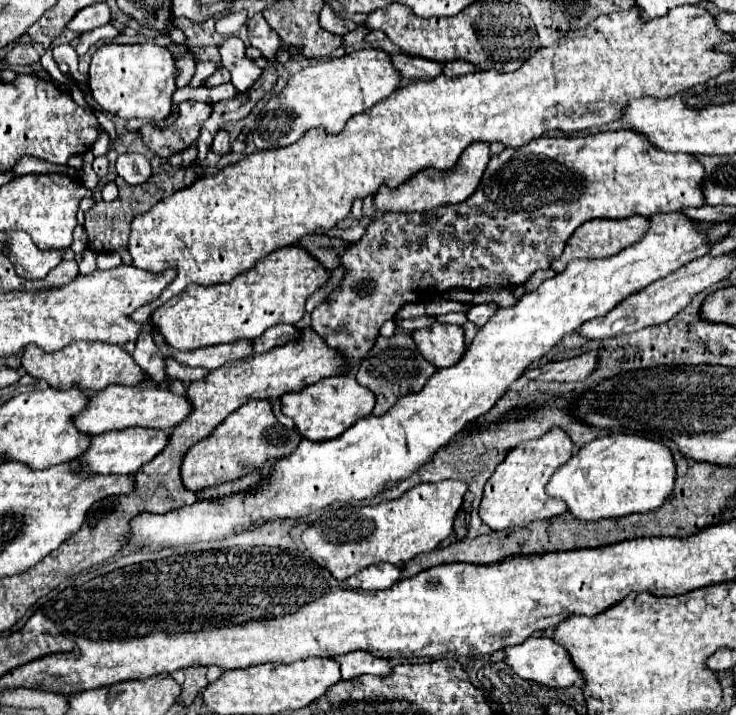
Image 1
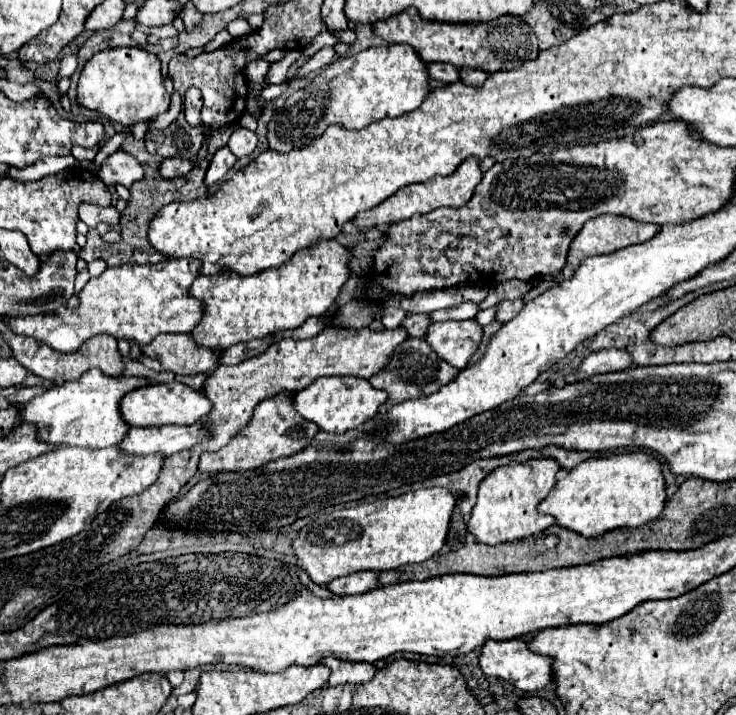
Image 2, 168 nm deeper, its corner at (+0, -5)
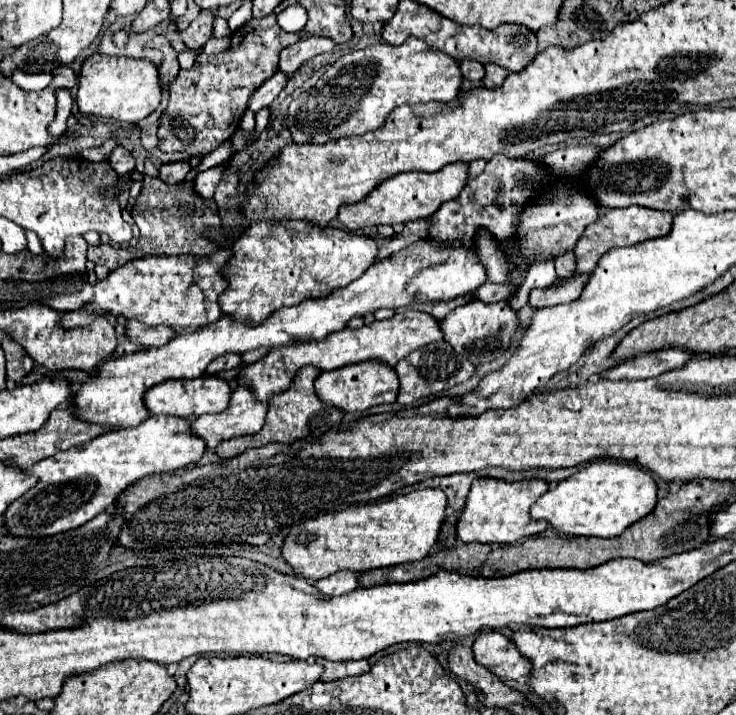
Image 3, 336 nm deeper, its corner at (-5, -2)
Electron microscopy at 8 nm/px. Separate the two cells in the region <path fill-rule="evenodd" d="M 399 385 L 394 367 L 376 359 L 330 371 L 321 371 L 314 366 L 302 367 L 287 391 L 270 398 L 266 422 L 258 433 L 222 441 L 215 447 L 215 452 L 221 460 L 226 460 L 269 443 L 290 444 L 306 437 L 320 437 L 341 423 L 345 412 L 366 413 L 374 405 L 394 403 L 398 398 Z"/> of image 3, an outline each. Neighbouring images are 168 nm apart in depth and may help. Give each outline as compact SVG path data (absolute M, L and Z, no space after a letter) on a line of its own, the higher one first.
M376 359L361 363L353 363L335 370L321 371L314 383L316 394L321 401L340 410L366 413L369 407L382 403L397 401L400 380L394 367Z
M314 366L300 368L292 386L287 391L273 395L270 398L269 411L262 429L258 433L254 433L254 435L234 437L219 443L215 447L215 452L220 459L231 459L237 455L241 455L244 451L264 447L269 443L290 444L293 441L306 437L320 437L320 435L323 435L326 431L341 423L345 412L340 410L340 408L327 405L316 394L314 383L317 377L319 377L320 372L321 370Z

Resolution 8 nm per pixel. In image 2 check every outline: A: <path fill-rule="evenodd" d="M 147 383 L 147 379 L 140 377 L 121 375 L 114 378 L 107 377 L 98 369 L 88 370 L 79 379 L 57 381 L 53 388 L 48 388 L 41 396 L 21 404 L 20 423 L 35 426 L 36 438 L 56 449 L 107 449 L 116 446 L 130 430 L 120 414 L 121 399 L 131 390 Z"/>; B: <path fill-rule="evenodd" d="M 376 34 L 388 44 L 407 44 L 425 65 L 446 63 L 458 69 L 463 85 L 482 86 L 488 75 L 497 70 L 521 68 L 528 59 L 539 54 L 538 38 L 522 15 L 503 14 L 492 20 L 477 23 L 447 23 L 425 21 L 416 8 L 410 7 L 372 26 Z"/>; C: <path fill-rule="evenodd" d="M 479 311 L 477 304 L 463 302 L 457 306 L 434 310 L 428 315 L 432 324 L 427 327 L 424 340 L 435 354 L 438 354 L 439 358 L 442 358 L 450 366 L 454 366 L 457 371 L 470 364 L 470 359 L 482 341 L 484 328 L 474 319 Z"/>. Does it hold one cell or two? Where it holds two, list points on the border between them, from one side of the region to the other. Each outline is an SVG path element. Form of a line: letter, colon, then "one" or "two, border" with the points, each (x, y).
A: one
B: two, border (458, 69), (464, 67), (481, 69), (487, 75)
C: two, border (473, 319), (448, 319), (432, 322)

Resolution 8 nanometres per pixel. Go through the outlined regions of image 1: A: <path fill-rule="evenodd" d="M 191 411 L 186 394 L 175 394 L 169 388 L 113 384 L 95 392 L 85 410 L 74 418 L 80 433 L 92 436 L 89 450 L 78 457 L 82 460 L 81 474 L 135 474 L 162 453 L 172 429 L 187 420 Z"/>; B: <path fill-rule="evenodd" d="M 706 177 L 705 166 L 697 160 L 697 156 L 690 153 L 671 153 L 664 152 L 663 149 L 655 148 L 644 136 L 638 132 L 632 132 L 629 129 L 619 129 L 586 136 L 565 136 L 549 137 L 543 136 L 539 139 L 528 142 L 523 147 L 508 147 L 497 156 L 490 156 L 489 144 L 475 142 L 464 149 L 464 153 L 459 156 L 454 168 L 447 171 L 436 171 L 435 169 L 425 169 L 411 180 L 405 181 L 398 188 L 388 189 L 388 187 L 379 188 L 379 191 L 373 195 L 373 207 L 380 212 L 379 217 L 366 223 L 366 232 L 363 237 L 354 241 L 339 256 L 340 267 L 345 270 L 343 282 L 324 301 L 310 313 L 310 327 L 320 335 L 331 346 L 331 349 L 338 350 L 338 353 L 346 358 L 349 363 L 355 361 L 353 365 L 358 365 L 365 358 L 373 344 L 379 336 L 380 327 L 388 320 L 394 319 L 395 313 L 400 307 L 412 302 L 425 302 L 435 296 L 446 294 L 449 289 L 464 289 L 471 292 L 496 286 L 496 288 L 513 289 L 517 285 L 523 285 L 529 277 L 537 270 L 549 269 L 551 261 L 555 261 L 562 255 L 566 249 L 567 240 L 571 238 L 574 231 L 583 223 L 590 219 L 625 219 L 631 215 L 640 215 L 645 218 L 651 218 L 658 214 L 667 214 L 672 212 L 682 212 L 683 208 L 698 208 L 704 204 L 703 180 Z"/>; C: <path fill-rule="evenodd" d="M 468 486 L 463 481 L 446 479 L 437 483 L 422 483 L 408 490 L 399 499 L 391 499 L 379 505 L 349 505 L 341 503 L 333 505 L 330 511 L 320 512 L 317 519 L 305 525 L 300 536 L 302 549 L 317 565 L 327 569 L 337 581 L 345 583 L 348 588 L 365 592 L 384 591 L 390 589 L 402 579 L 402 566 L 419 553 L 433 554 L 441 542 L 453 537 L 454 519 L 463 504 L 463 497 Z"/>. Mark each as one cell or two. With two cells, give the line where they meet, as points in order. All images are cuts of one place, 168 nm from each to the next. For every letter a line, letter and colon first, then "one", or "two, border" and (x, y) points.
A: two, border (170, 431), (168, 429), (135, 425), (112, 429), (92, 436)
B: two, border (490, 156), (478, 185), (465, 200), (457, 204), (445, 204), (425, 211), (380, 212)
C: two, border (401, 566), (385, 562), (369, 564), (351, 574), (345, 582)

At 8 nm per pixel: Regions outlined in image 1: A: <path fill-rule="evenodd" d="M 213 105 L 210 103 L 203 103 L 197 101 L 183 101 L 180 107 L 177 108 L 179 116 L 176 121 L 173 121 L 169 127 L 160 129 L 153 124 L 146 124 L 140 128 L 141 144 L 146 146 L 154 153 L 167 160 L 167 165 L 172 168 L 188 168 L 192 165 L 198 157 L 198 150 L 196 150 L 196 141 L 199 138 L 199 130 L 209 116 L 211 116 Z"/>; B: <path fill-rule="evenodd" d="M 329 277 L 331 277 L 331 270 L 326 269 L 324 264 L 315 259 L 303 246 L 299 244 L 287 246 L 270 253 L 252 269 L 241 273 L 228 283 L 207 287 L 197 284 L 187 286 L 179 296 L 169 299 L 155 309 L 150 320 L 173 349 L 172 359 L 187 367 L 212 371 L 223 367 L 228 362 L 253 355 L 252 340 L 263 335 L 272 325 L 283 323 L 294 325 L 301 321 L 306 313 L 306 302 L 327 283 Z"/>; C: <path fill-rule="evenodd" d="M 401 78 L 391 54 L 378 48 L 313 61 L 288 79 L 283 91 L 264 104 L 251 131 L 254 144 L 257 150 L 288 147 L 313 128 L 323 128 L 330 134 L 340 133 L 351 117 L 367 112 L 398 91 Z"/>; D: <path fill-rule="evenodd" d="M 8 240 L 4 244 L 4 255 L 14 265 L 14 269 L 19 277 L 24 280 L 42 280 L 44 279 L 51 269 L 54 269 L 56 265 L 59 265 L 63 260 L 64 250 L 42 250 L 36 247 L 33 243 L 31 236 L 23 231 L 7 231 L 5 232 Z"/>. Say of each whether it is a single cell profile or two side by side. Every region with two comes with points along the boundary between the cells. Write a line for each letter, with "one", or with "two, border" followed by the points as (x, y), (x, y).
A: two, border (194, 147), (187, 147), (172, 154), (167, 160)
B: two, border (251, 340), (234, 340), (189, 351), (173, 349)
C: one
D: one

